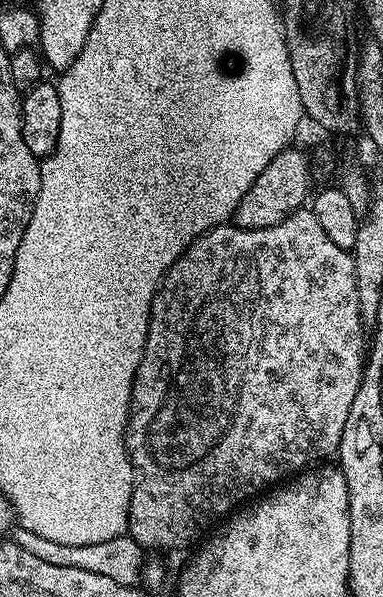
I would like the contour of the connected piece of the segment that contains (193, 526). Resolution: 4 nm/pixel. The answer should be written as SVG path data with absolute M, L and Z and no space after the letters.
M312 210L297 211L279 225L271 225L267 229L243 229L236 225L222 225L194 239L189 248L169 267L160 287L157 288L157 296L153 298L149 314L143 357L139 361L139 369L135 373L131 389L125 447L129 451L134 476L127 534L143 549L149 550L150 547L153 553L177 551L180 547L192 548L210 530L208 527L216 519L224 520L238 505L328 460L325 459L328 455L336 456L337 446L343 437L343 425L347 422L347 413L351 409L351 401L359 389L366 354L367 327L362 323L359 313L355 261L350 252L339 249L339 245L335 245L335 241L331 241L331 237L323 233Z

